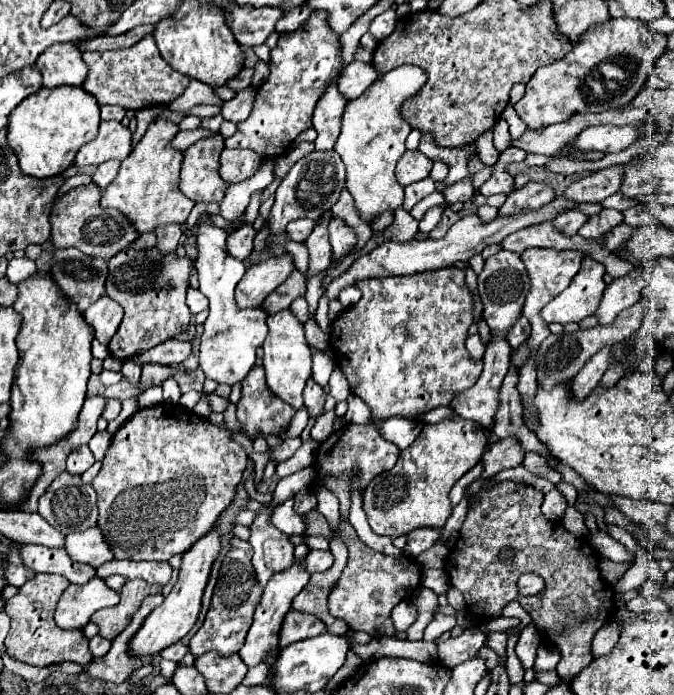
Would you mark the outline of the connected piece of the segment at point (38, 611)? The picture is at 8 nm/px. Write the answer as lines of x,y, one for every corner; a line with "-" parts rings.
38,573
34,579
30,579
20,587
18,595
14,595
6,603
6,613
12,619
12,627
4,645
6,645
6,653
12,659
24,661
28,665
38,665
38,667
48,667
60,661
74,661
84,665
92,659
92,653
88,649
88,639
84,637
84,633
64,631
54,621
56,603
66,587
68,587
68,581
62,575

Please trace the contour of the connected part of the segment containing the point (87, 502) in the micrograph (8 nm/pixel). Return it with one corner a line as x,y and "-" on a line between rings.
68,471
60,473
54,483
50,485
50,489
40,497
40,507
38,513
58,531
62,531
64,535
72,533
72,531
84,531
96,525
96,517
98,517
98,509
96,509
96,491
92,489
92,485
82,483
80,477
70,475

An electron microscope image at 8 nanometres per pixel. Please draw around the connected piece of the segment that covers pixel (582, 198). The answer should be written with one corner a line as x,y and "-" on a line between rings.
612,165
608,169
600,169
588,177
584,177
580,181
574,181
572,185
568,185
564,189
562,197
572,203
600,203
620,189
622,167
624,165

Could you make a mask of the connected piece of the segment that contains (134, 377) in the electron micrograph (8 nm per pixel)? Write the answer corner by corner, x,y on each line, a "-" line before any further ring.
127,360
124,362
120,372
124,377
127,377
132,384
136,384
139,381
141,376
142,367
137,363
134,363
132,360

